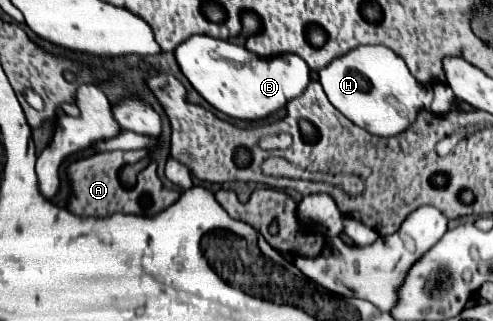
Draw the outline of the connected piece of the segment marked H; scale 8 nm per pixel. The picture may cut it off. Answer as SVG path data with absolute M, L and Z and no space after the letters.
M357 46L351 52L331 60L325 68L319 70L319 82L329 98L329 102L351 122L355 122L357 126L365 128L367 132L375 134L375 136L395 136L399 132L403 132L407 126L411 126L417 118L417 114L425 108L429 110L431 100L429 96L433 94L429 88L421 86L409 72L407 64L403 62L403 58L399 58L393 50L385 48L385 46Z

